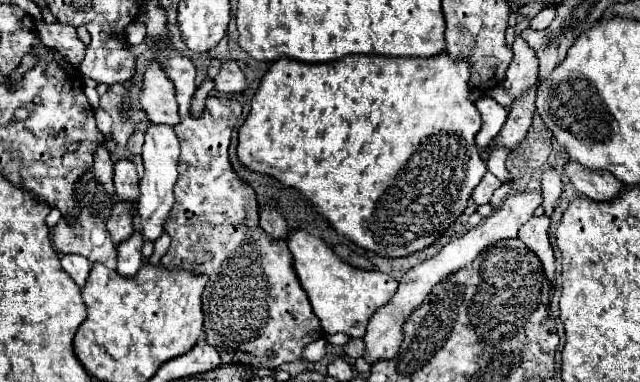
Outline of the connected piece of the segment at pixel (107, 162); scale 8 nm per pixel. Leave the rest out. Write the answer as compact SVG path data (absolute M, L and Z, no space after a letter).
M100 146L100 148L94 152L94 178L104 184L104 188L106 188L108 194L114 194L112 174L114 174L112 154L106 150L106 146Z

